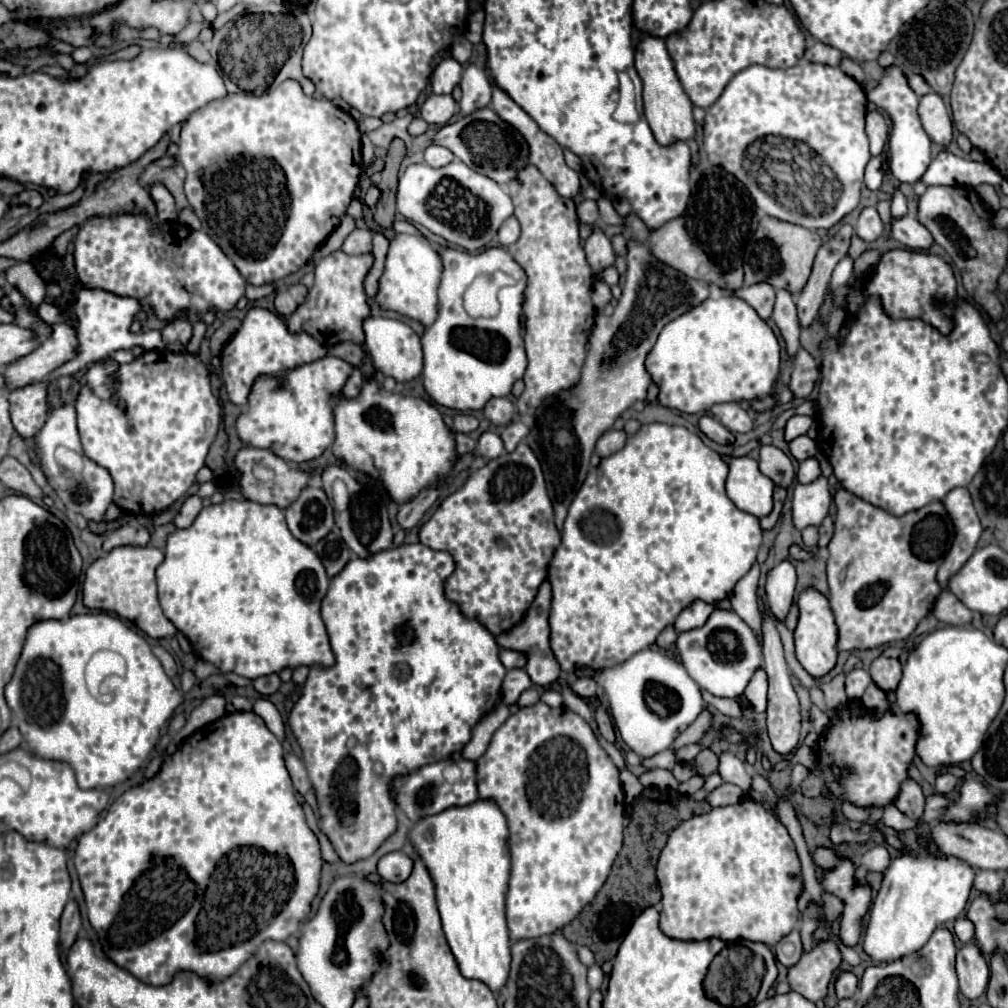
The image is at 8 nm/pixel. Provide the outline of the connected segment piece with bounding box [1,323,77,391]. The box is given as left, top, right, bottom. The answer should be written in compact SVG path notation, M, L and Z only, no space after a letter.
M57 323L53 325L53 335L45 337L39 343L35 353L23 357L23 361L15 361L15 365L5 365L1 375L5 379L5 389L13 391L31 383L43 381L51 371L61 367L75 355L77 337L71 325Z

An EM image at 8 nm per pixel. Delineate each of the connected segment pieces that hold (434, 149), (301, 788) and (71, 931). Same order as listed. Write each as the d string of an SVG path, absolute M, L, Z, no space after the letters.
M429 145L425 149L425 163L431 165L431 167L443 167L447 163L451 163L455 159L455 155L445 149L445 147L439 147L439 145Z
M287 753L287 755L285 755L285 765L287 765L287 769L289 769L289 775L291 775L291 779L293 779L295 789L297 789L301 795L305 795L305 793L311 789L311 783L309 783L307 769L305 769L303 761L301 761L299 757Z
M71 899L65 905L65 911L61 915L61 945L63 945L63 949L69 949L75 943L79 929L81 929L79 907L77 907L77 901Z

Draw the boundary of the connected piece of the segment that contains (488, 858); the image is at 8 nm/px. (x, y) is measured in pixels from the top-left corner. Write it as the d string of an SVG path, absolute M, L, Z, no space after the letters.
M477 799L471 805L463 807L449 807L437 815L419 819L409 829L409 843L413 845L415 853L421 857L423 865L427 867L433 883L435 883L435 897L437 907L443 921L443 931L447 943L459 963L461 973L467 979L479 979L493 993L497 993L509 977L509 963L511 963L511 943L505 923L505 893L509 881L509 845L507 845L509 829L503 811L491 799Z

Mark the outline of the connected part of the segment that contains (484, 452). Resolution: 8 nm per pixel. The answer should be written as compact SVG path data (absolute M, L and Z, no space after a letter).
M485 431L481 437L479 437L479 443L477 443L477 455L481 455L483 459L495 459L503 453L503 441L497 433L493 431Z

